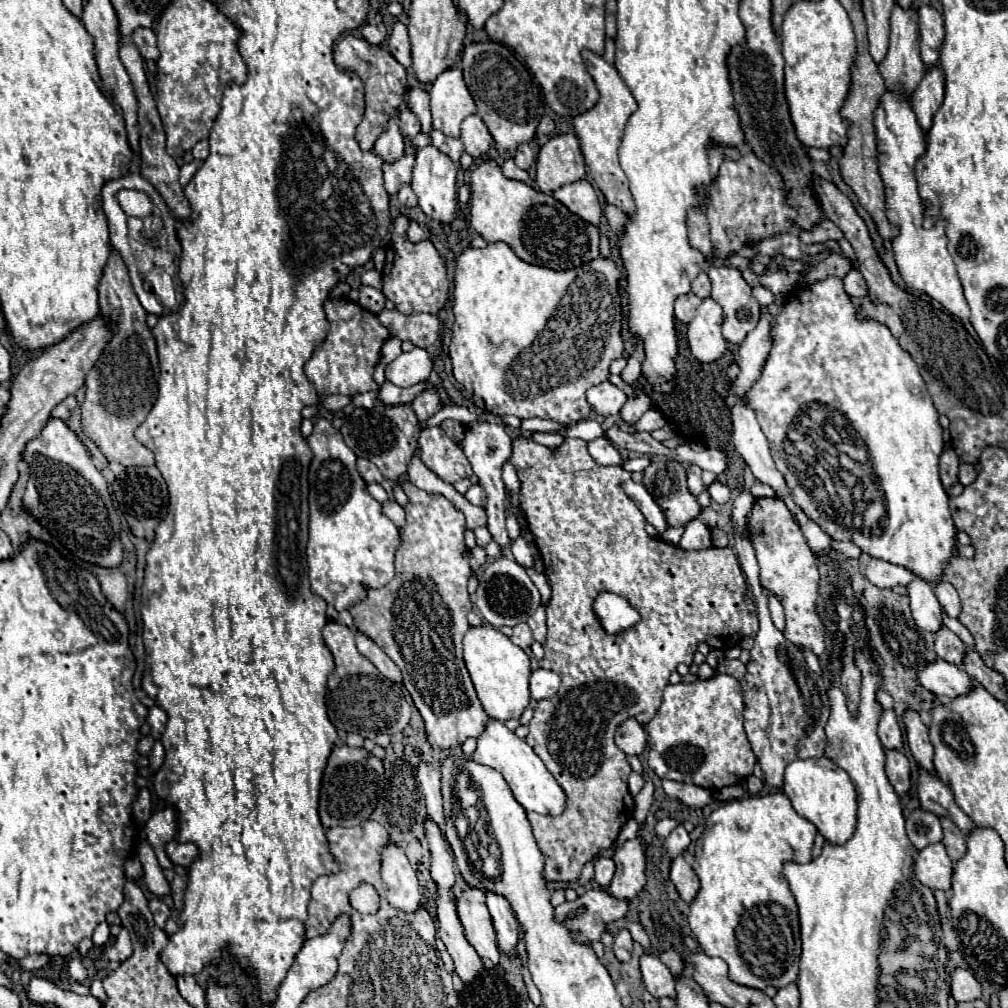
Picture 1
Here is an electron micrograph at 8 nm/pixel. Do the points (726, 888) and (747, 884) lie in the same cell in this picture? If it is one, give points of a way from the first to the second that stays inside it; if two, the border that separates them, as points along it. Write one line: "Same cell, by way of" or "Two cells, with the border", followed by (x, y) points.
Same cell, by way of (739, 888)

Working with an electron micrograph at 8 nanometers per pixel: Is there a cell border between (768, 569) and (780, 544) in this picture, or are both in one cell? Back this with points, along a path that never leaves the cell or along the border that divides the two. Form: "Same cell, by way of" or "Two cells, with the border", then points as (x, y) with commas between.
Same cell, by way of (777, 557)

